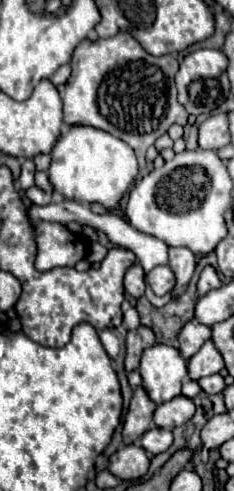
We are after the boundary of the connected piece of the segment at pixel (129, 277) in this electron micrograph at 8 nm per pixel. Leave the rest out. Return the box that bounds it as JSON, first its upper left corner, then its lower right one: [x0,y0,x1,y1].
[125,264,145,298]

